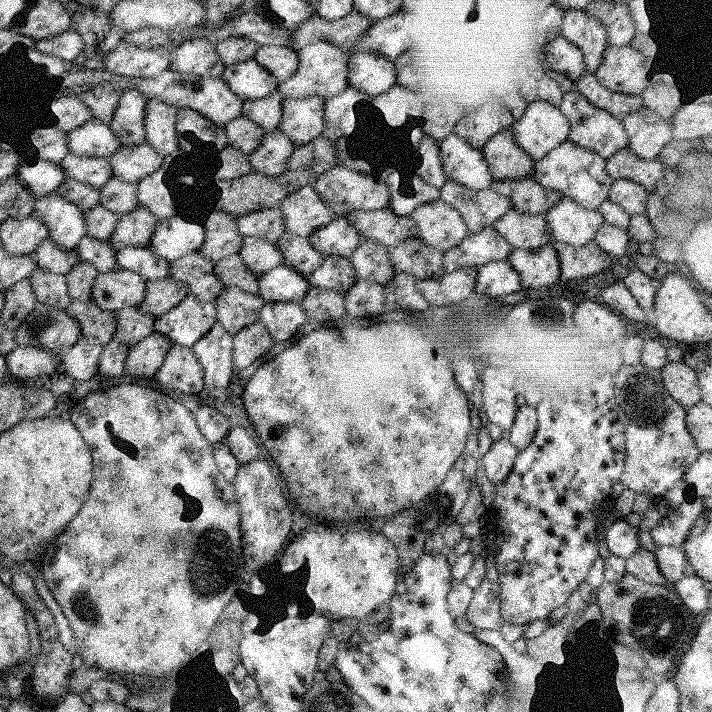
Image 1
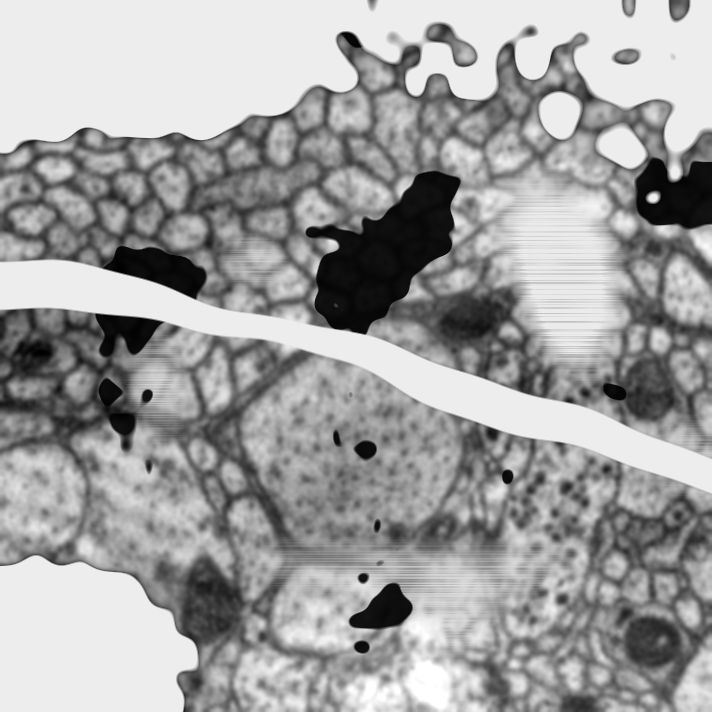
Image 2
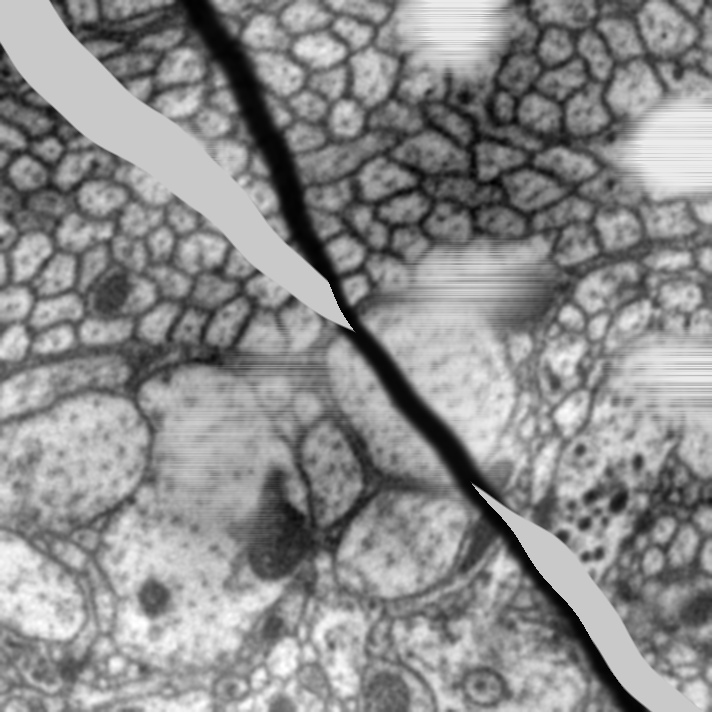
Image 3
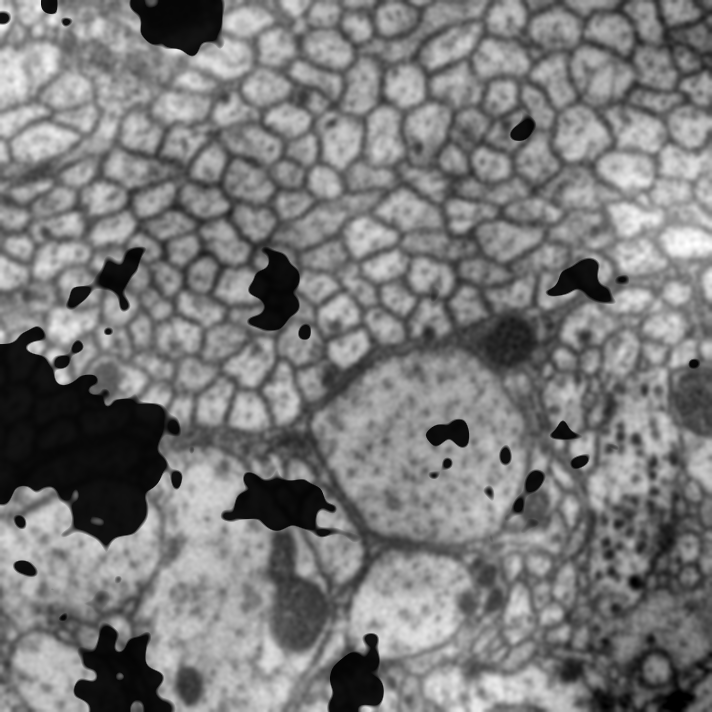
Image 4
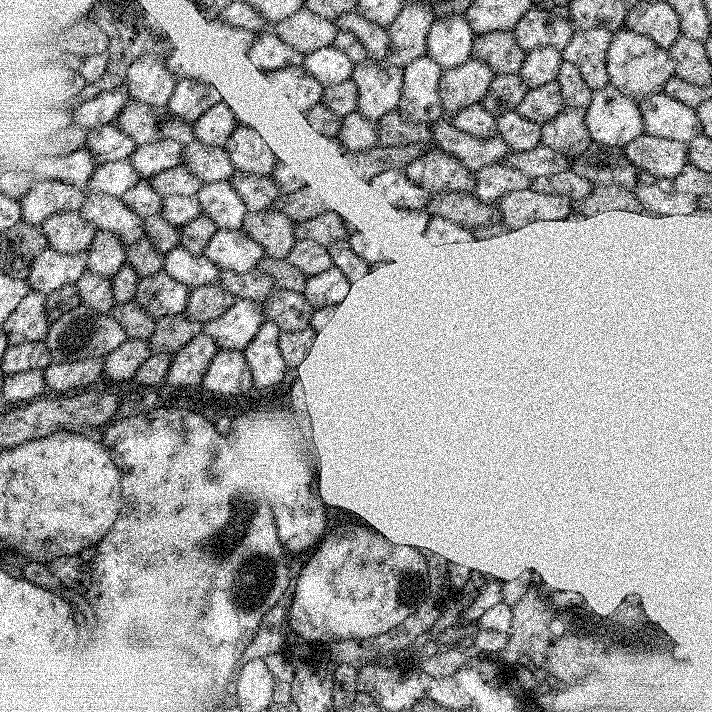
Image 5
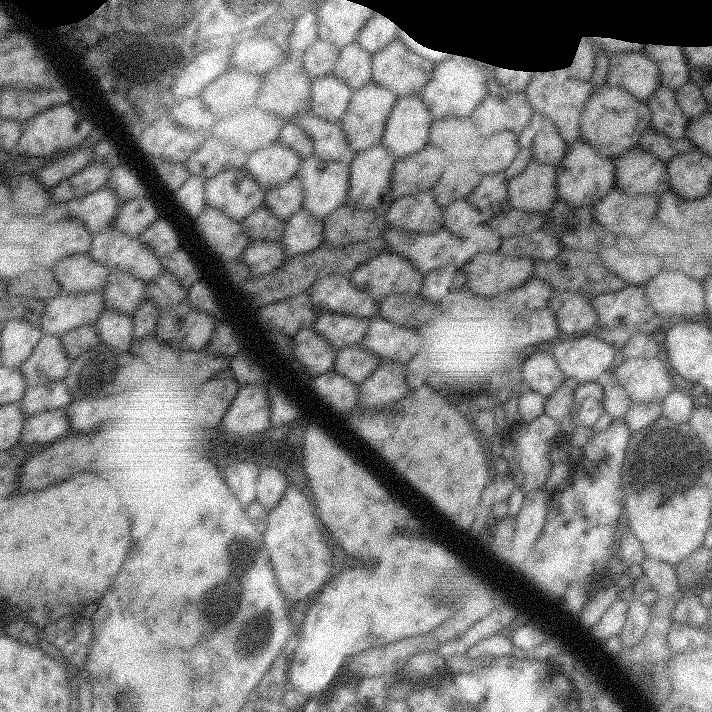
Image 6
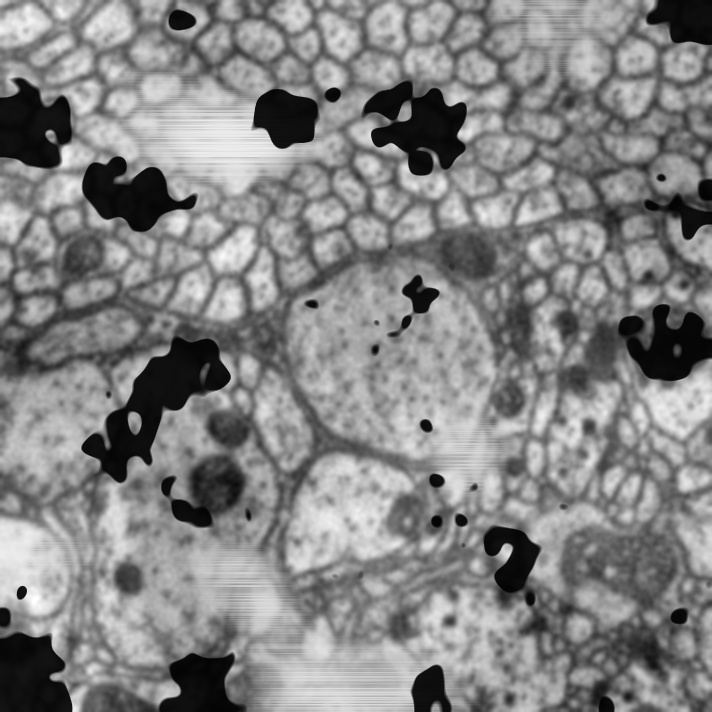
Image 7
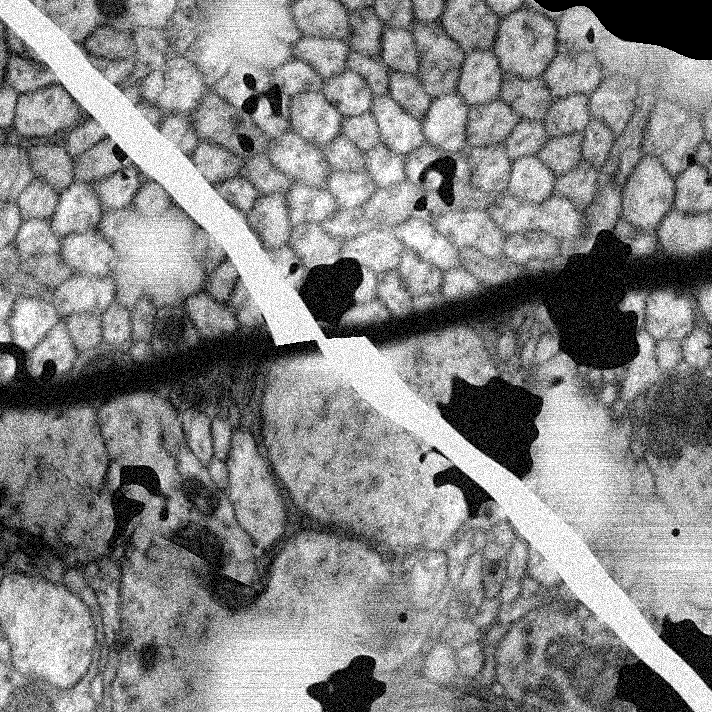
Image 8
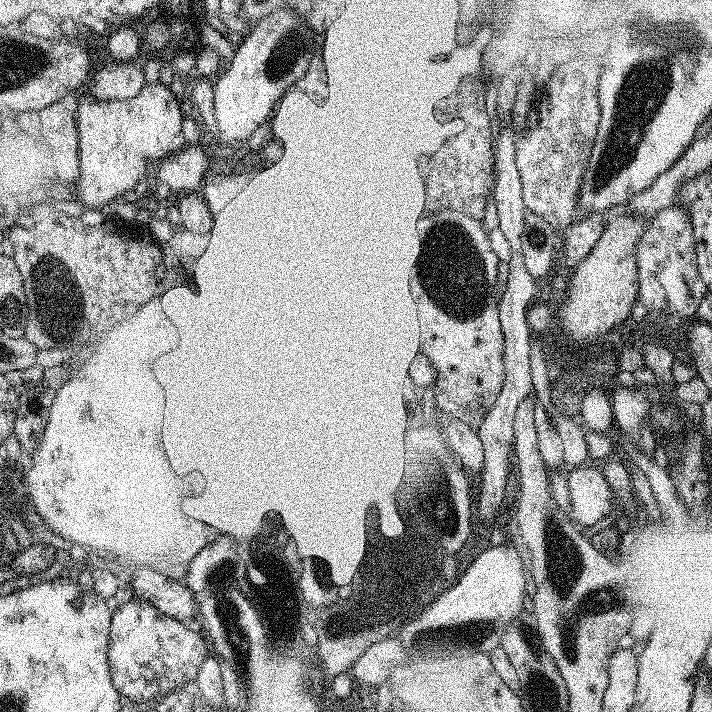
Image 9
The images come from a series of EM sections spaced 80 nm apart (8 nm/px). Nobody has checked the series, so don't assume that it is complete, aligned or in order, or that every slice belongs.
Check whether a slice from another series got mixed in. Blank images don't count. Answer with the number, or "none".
9

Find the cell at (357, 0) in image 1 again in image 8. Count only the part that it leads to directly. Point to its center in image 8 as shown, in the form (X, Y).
(468, 20)

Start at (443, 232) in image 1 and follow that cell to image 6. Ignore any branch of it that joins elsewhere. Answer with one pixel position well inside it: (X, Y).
(491, 275)

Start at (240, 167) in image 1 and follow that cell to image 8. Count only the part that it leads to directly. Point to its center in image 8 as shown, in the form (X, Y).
(351, 190)

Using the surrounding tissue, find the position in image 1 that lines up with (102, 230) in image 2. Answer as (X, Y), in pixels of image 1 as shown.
(100, 237)

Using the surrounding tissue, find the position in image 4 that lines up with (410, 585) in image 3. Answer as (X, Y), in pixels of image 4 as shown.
(433, 639)

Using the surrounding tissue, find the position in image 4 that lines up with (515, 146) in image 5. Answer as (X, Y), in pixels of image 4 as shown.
(490, 173)

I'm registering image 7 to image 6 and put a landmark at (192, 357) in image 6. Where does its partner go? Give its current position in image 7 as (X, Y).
(165, 252)

